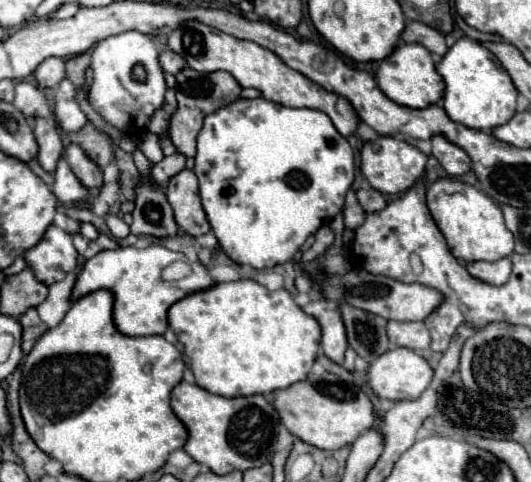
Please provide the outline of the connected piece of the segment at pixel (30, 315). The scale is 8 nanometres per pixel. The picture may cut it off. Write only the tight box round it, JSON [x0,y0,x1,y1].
[18,308,48,355]

